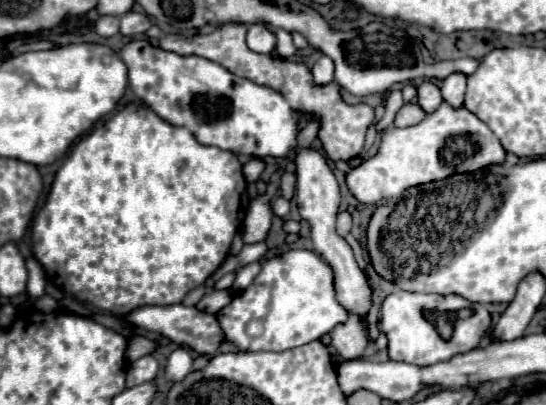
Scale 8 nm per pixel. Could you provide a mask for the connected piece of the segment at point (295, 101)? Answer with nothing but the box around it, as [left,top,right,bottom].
[158,23,374,161]

